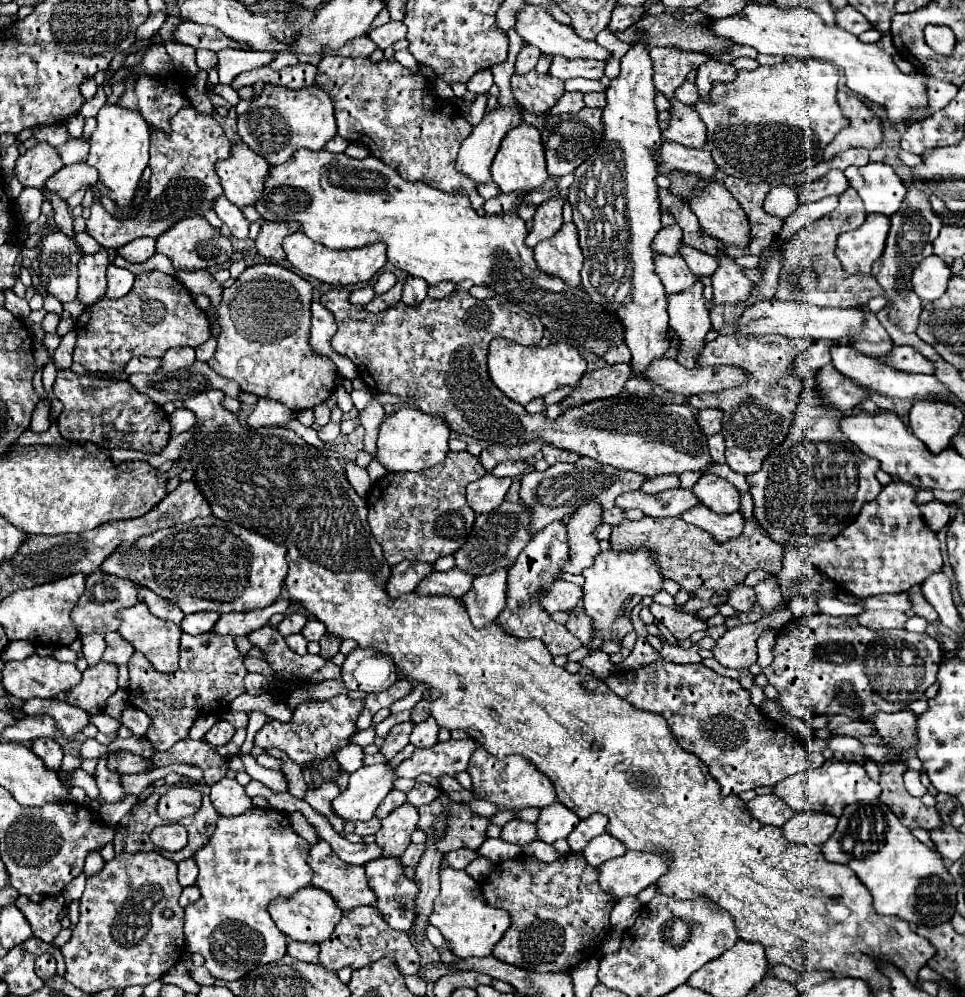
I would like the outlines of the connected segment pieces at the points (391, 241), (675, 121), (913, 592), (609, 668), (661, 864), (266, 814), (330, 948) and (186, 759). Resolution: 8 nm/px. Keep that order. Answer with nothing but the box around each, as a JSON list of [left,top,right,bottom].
[[255,149,625,357],[663,99,705,149],[909,585,937,623],[580,650,617,679],[599,851,673,897],[185,809,313,981],[319,907,421,975],[153,739,229,785]]

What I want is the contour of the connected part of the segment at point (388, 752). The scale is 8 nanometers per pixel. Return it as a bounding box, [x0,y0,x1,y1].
[379,721,413,761]

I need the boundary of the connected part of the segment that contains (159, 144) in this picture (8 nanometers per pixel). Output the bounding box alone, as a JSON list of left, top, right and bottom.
[87,107,231,249]

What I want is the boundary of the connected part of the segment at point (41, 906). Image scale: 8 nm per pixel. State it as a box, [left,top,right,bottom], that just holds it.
[15,895,63,943]

